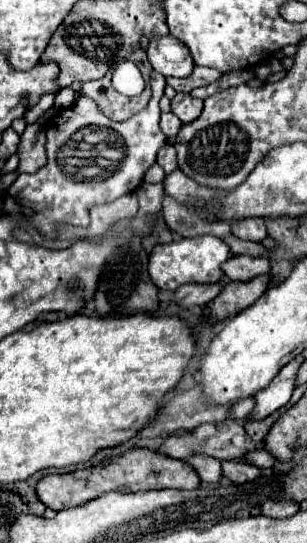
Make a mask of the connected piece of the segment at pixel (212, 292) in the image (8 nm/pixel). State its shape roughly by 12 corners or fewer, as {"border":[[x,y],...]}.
{"border":[[186,284],[174,300],[190,308],[212,302],[224,288],[216,284]]}

